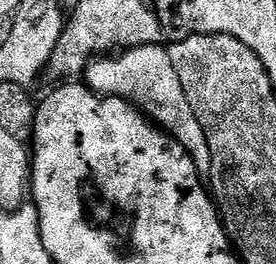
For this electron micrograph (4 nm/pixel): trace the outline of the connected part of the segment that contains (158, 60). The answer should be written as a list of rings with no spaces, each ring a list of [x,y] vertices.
[[[141,45],[122,51],[119,55],[99,56],[92,59],[84,69],[83,80],[87,88],[100,97],[119,98],[130,103],[179,146],[190,152],[197,164],[200,178],[211,177],[211,160],[204,129],[189,104],[181,85],[180,76],[173,68],[170,51],[164,46]]]

